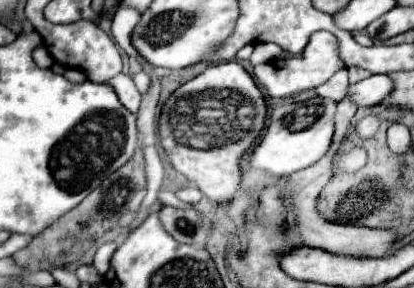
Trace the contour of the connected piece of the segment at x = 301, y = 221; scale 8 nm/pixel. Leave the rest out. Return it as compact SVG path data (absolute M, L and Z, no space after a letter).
M342 99L336 109L336 119L334 119L334 137L328 153L310 165L308 169L302 169L298 173L292 173L286 177L286 183L290 187L290 203L294 205L296 211L296 233L300 235L300 241L310 247L320 247L320 249L330 249L334 253L350 253L355 256L386 257L390 254L393 244L397 241L396 233L392 229L356 229L356 227L334 227L332 223L326 223L320 219L316 211L316 197L322 191L322 187L330 181L332 177L332 159L344 139L344 135L350 129L350 119L356 113L356 105L350 103L348 99Z

